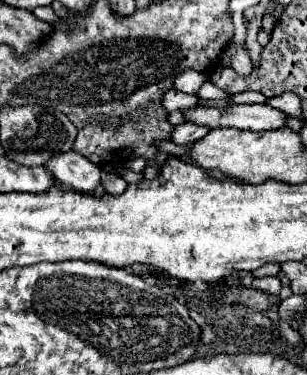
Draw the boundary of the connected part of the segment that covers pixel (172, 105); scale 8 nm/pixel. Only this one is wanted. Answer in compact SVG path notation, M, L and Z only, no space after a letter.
M169 89L163 95L163 107L167 107L167 113L177 111L177 109L191 109L195 105L199 105L197 95L187 95L187 93L181 93L177 89Z

